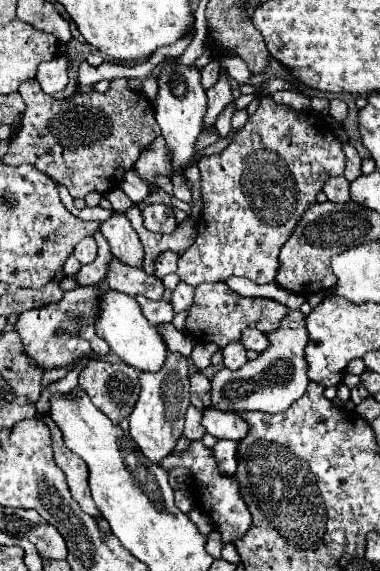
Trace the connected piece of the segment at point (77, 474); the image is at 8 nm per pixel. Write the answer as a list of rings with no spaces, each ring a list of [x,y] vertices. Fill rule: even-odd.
[[[49,414],[43,416],[43,420],[49,424],[51,428],[51,440],[53,440],[53,452],[55,452],[55,462],[61,466],[61,470],[65,472],[67,476],[67,486],[71,490],[71,496],[73,500],[81,506],[83,512],[87,512],[89,516],[93,518],[101,518],[101,512],[97,512],[95,504],[93,504],[93,498],[91,498],[91,492],[89,492],[89,470],[85,468],[85,462],[69,452],[61,440],[61,430],[57,426],[53,426],[53,420],[49,420]]]

